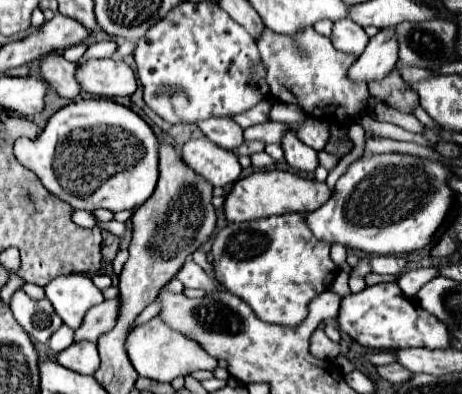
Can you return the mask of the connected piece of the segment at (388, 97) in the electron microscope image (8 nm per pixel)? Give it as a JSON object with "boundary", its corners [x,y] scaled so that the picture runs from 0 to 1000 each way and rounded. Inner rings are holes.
{"boundary":[[[848,178],[827,208],[801,208],[797,228],[805,249],[818,249],[835,269],[866,284],[892,284],[905,269],[905,239],[883,223],[861,178]]]}

